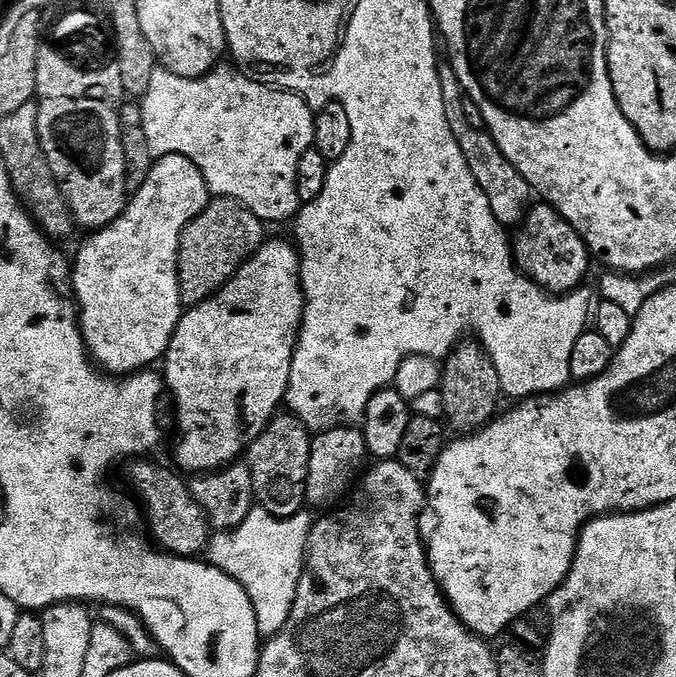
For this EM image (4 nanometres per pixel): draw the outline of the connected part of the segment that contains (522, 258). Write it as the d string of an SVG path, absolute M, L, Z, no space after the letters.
M543 202L529 207L528 215L524 217L519 225L520 233L514 236L514 255L517 264L527 275L531 276L541 288L553 293L563 294L572 292L574 289L581 287L588 276L588 267L594 264L593 257L584 244L584 238L579 232L575 232L565 220L554 211L551 204Z

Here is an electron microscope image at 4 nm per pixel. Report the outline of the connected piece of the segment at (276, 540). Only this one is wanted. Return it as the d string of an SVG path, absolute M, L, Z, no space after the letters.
M257 506L250 510L246 522L231 530L217 531L208 543L207 563L214 565L215 568L221 568L227 576L234 578L244 587L256 611L261 637L276 636L284 629L290 618L300 579L304 573L304 562L308 554L308 536L312 532L313 523L313 517L310 518L307 514L281 518L270 514L270 510Z

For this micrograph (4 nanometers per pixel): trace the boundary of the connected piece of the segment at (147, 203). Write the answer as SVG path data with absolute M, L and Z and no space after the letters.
M161 156L153 163L150 174L142 187L135 189L134 195L124 206L124 213L117 218L113 224L107 224L102 229L93 231L92 236L76 252L76 260L71 265L72 269L72 290L78 305L78 315L80 318L80 333L84 336L84 342L88 345L88 351L95 363L99 365L105 373L111 374L116 378L123 378L129 374L135 374L141 370L148 370L153 367L155 362L163 361L174 330L178 326L182 315L182 305L180 302L180 272L176 269L176 257L180 255L180 239L184 233L184 228L191 220L198 218L202 210L207 208L210 203L210 193L208 184L204 180L204 175L190 162L190 158L185 156Z

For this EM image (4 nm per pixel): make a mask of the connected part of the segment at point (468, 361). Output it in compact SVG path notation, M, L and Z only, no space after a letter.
M472 338L457 344L443 361L439 389L442 398L446 398L447 427L451 431L453 428L456 434L471 434L491 424L502 401L498 370L494 370L487 350Z

